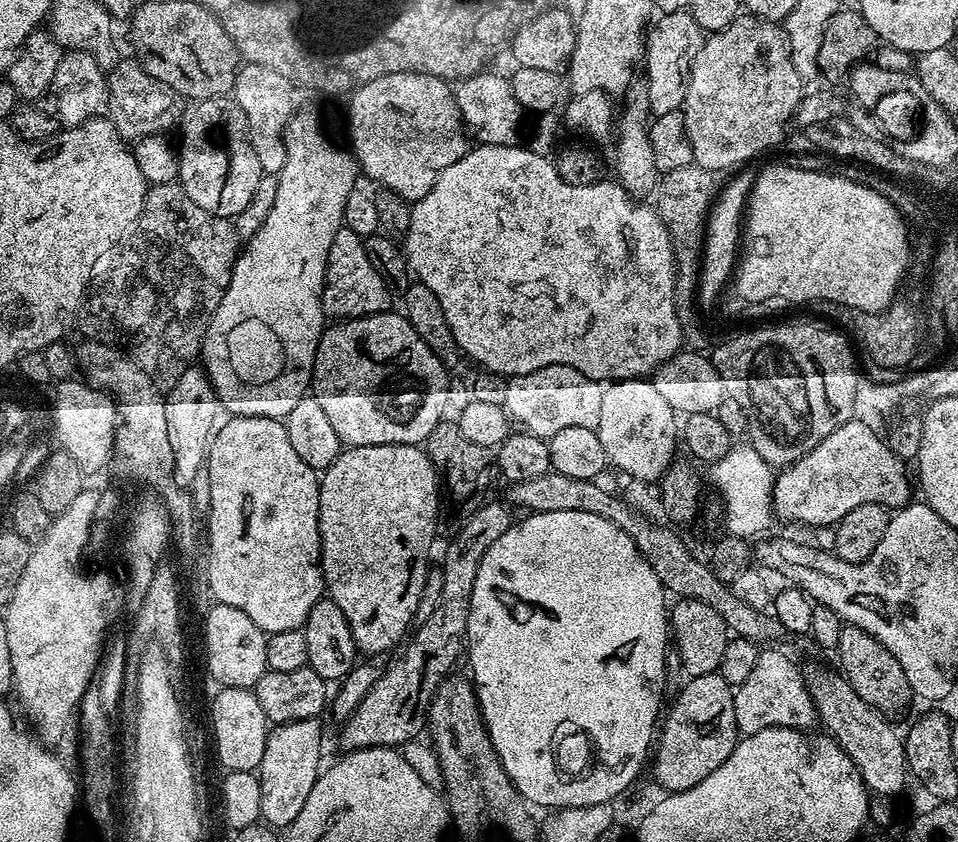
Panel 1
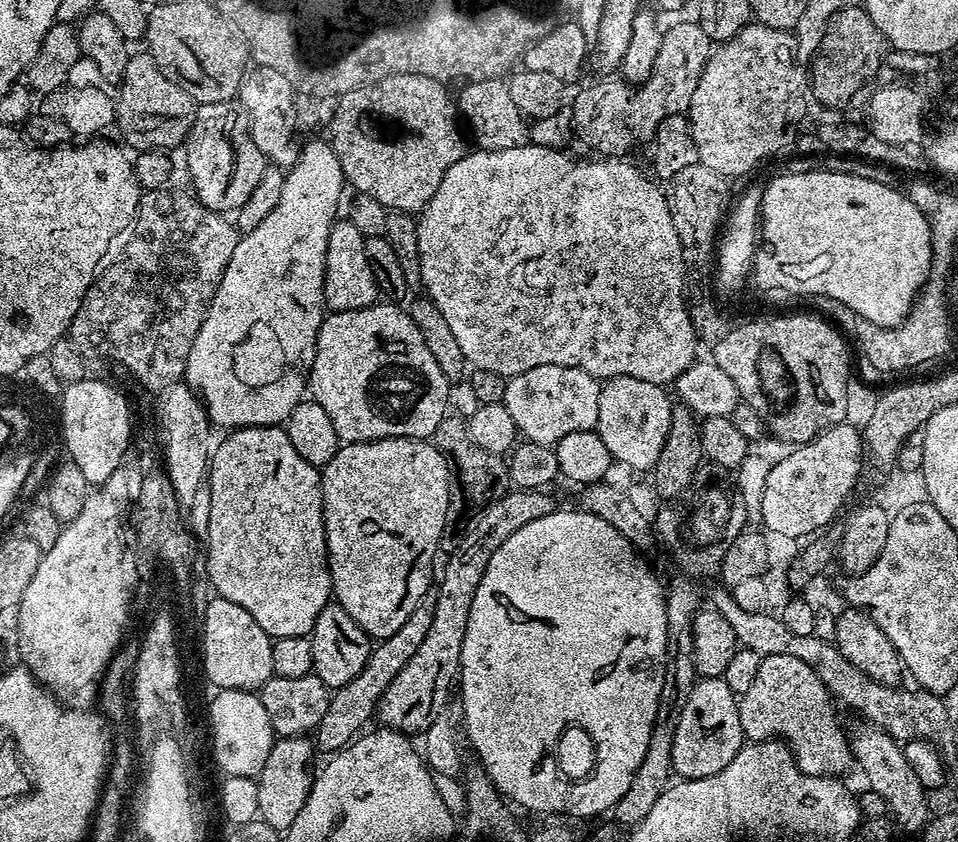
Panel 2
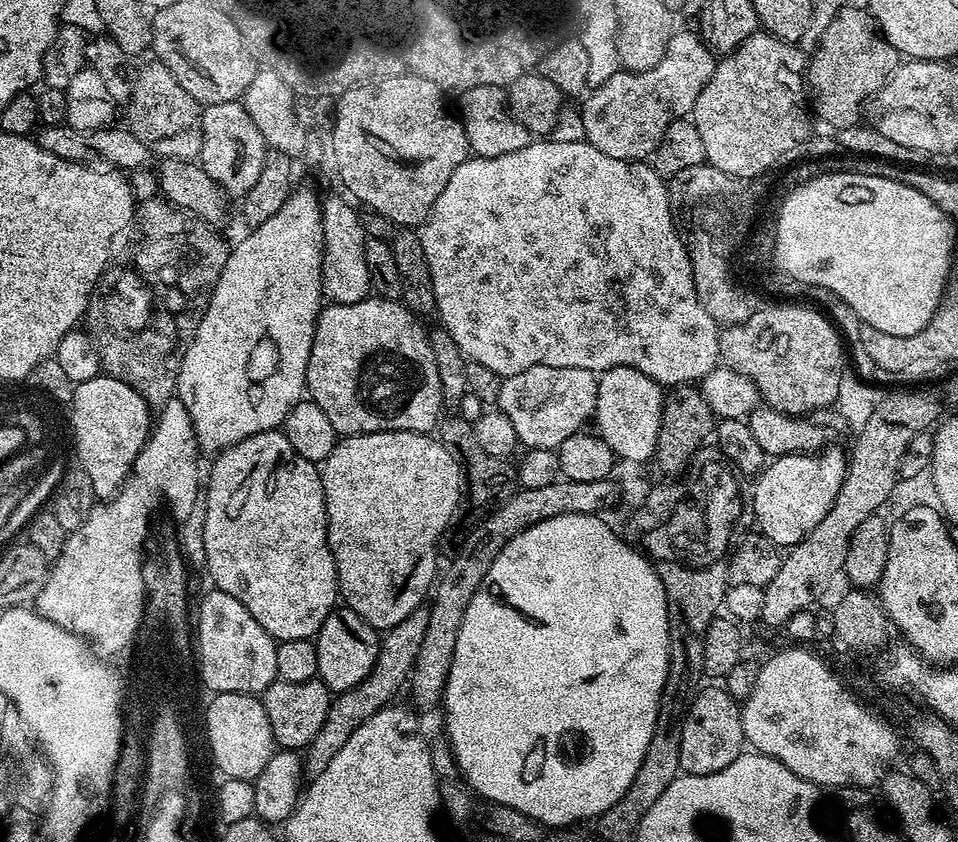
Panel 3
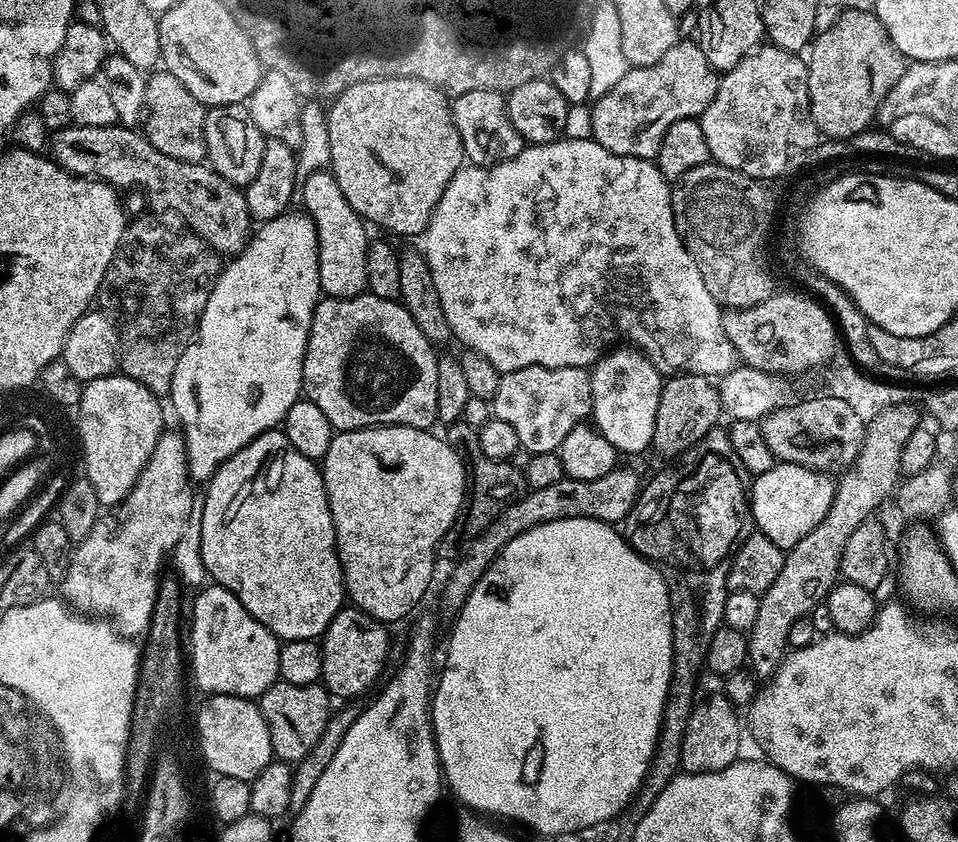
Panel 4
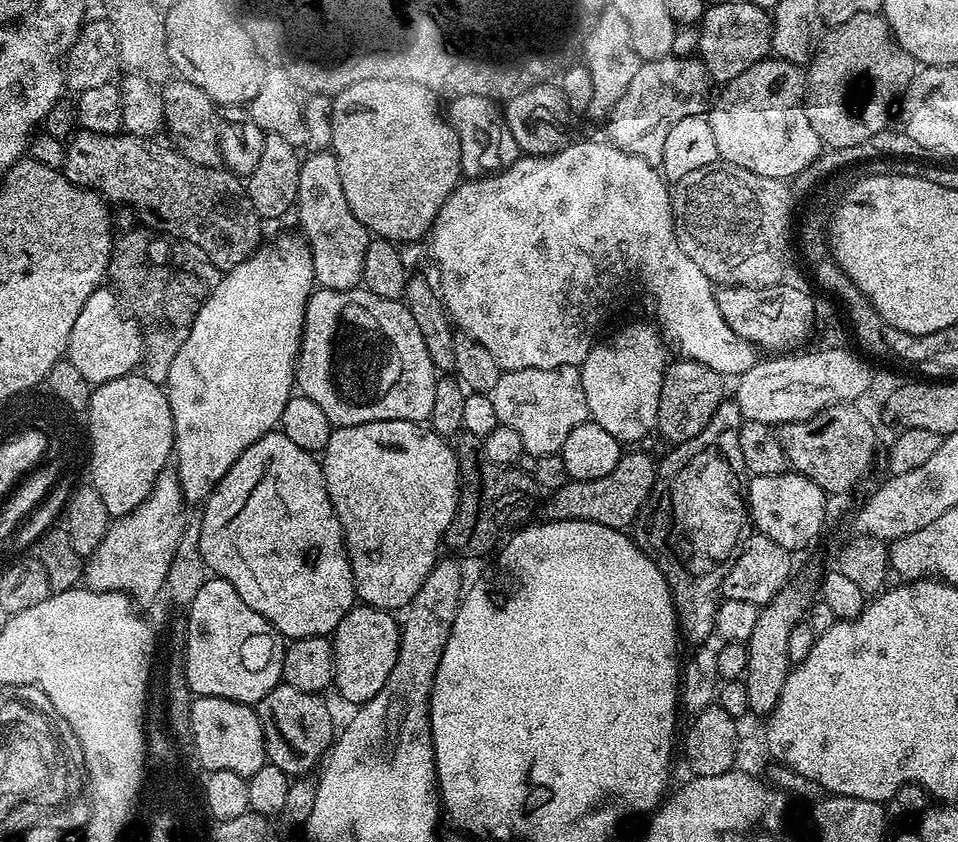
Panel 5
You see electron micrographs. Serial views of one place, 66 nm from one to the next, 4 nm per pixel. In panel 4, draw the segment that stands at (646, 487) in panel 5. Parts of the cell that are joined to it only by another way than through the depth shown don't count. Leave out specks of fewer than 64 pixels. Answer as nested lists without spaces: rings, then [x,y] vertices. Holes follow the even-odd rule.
[[[617,466],[610,470],[610,474],[602,474],[602,478],[589,480],[562,480],[551,483],[550,486],[533,488],[527,494],[514,501],[501,516],[495,517],[492,524],[472,545],[468,553],[457,562],[444,584],[444,593],[440,596],[440,604],[449,614],[459,612],[460,607],[466,602],[470,590],[482,578],[482,574],[489,568],[498,553],[504,549],[506,542],[518,538],[535,524],[558,522],[562,518],[594,518],[604,524],[615,525],[622,522],[630,514],[637,500],[642,495],[640,489],[640,476],[632,468]]]

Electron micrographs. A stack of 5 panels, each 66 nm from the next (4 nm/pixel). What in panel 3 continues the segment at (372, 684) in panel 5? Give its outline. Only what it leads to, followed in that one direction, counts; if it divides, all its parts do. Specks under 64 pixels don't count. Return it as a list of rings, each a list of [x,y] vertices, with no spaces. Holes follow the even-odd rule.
[[[337,606],[322,622],[320,633],[314,637],[318,654],[318,670],[316,675],[328,687],[328,691],[339,694],[358,686],[370,674],[374,662],[378,658],[381,633],[371,628],[358,614],[354,614],[346,606]]]

